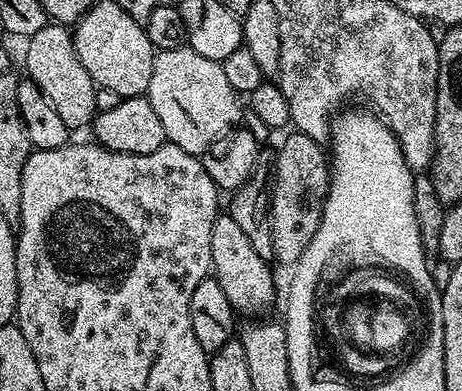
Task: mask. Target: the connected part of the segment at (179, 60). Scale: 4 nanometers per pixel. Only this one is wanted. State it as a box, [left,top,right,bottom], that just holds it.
[145,45,241,157]

